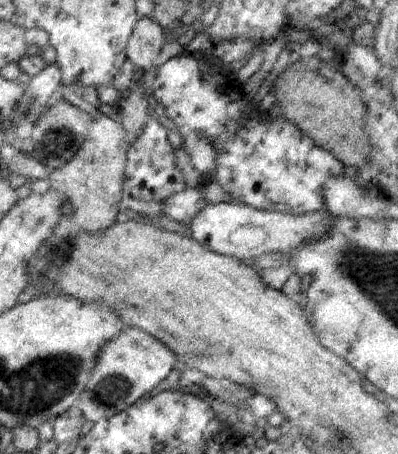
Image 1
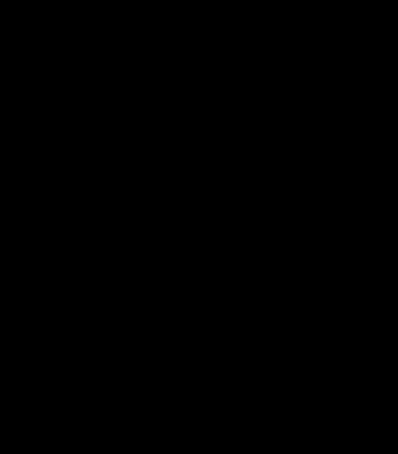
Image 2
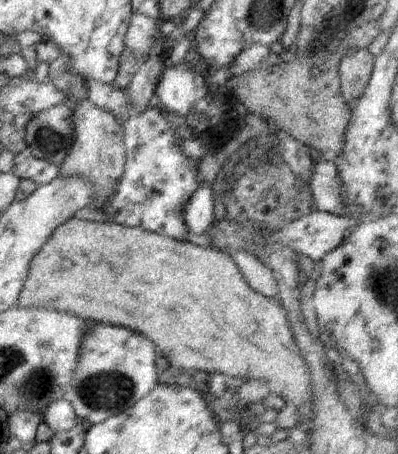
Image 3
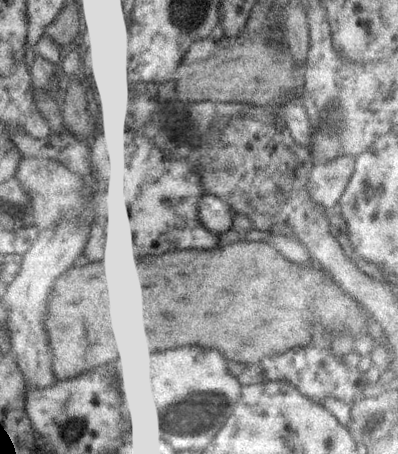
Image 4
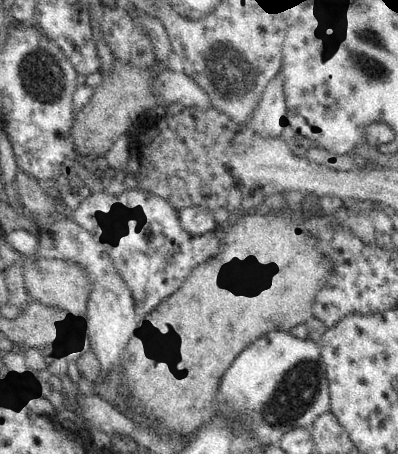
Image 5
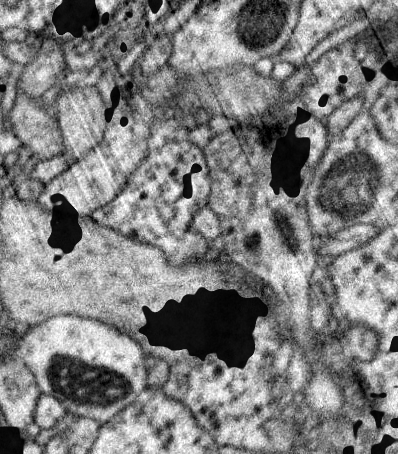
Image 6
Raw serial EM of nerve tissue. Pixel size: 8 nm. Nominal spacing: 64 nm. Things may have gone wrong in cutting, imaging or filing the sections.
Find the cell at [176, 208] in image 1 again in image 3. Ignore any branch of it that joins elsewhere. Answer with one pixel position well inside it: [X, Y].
[199, 218]

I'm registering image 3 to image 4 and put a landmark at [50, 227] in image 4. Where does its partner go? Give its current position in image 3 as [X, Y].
[76, 170]

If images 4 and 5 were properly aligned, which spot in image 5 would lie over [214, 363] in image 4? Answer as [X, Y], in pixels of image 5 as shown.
[283, 337]

